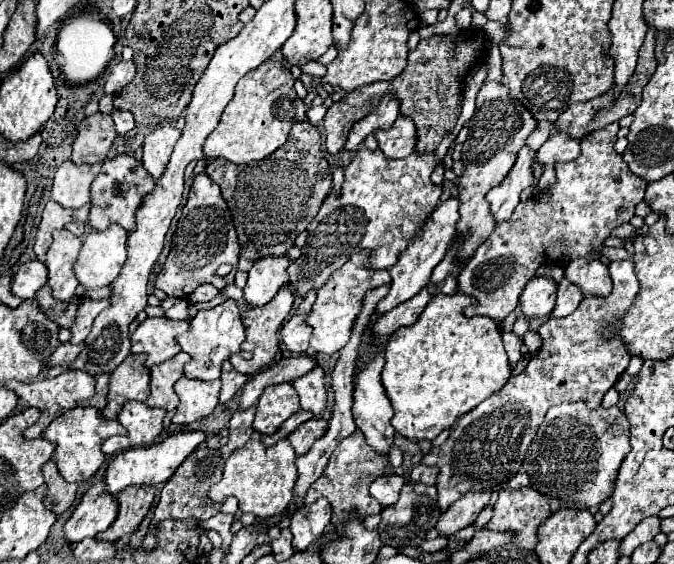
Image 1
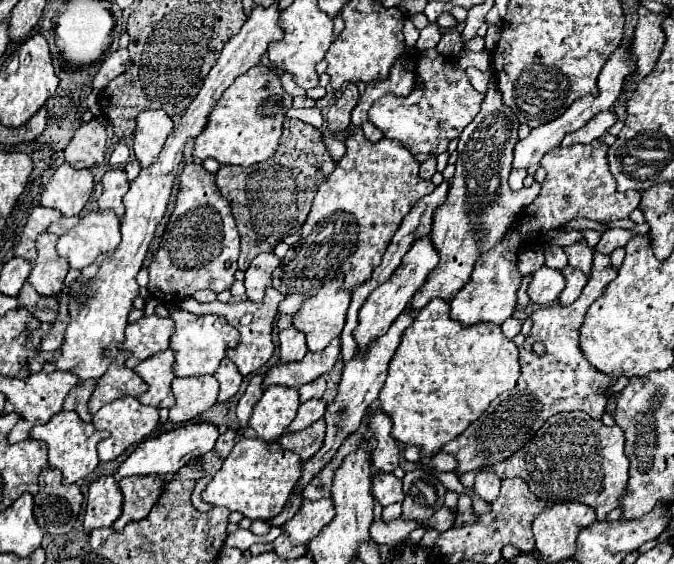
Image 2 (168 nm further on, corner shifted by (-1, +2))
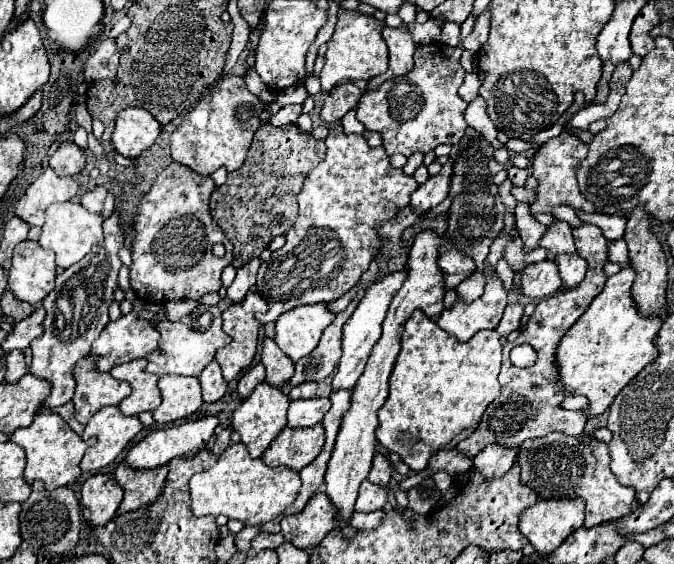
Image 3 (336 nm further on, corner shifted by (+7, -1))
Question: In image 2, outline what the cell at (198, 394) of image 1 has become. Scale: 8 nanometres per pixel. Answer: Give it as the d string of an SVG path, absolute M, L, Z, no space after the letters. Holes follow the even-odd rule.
M210 375L184 377L184 379L176 377L172 381L172 393L176 397L176 403L170 409L170 421L184 423L208 411L216 403L218 381Z

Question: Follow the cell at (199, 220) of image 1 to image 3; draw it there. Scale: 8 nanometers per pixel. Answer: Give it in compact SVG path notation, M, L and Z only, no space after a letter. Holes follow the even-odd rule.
M172 162L142 196L132 224L136 234L132 240L130 286L144 304L164 304L182 298L200 300L204 294L222 288L220 274L232 264L232 244L208 214L208 202L214 188L216 184L210 176L200 178L200 174L192 174L186 166ZM216 242L226 246L224 258L212 254Z

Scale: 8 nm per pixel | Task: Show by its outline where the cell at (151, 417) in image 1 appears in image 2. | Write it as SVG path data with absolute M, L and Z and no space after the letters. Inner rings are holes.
M120 397L108 405L104 405L94 417L92 417L92 425L96 429L108 429L110 437L98 443L98 455L102 461L112 461L116 459L120 453L124 453L130 445L144 441L146 437L152 435L152 431L158 425L158 409L156 407L146 407L142 405L136 397Z

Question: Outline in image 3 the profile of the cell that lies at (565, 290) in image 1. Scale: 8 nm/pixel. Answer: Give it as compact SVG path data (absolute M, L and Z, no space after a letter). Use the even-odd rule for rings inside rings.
M576 252L574 254L560 254L560 258L556 258L560 276L564 280L564 288L572 288L578 286L586 274L586 262L584 258L580 258Z

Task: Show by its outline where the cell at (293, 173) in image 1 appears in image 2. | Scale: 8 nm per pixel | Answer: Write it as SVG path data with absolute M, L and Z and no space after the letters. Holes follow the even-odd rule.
M286 119L284 121L284 133L280 139L280 145L274 153L274 159L264 161L264 163L256 163L250 167L240 167L240 165L222 165L216 173L216 185L220 189L220 193L230 201L238 231L240 231L240 241L242 241L242 249L240 249L240 263L238 267L242 271L248 269L250 261L266 251L274 251L274 247L284 241L288 235L298 233L300 227L304 225L304 219L308 217L308 211L312 207L312 199L320 187L320 183L324 183L324 179L328 179L328 175L334 171L334 161L328 155L324 141L322 141L322 133L308 125L302 123L298 119Z

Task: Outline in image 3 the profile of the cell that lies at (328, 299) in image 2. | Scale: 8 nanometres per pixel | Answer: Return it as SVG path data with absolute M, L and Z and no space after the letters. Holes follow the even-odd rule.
M326 304L292 308L276 320L274 340L292 362L298 362L318 346L322 330L332 322L332 318L334 314L328 312Z

